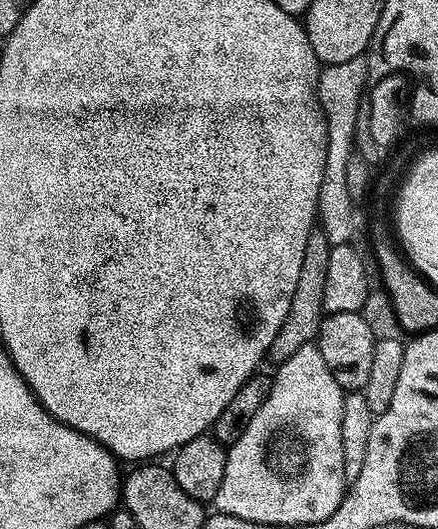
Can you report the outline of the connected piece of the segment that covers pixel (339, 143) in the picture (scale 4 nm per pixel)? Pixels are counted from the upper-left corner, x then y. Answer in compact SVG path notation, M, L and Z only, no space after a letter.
M362 56L349 59L349 63L323 65L319 70L319 102L323 109L337 109L337 113L327 116L327 150L325 151L325 175L321 181L319 192L319 212L317 214L318 228L327 236L327 242L333 245L345 245L352 240L355 233L355 213L351 210L353 196L346 186L347 169L345 159L353 159L349 147L357 147L355 132L361 129L358 117L361 98L357 91L365 91L361 79L369 79L367 59Z

